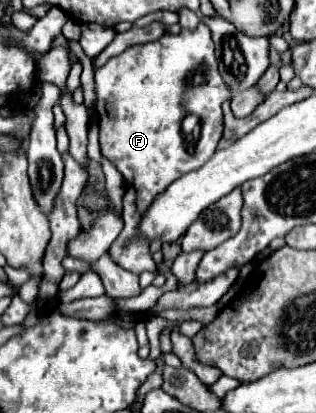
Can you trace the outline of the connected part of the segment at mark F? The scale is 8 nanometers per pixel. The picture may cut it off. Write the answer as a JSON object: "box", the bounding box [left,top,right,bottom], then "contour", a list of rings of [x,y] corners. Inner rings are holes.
{"box":[94,22,230,274],"contour":[[[200,22],[194,30],[182,28],[178,36],[164,34],[156,42],[132,46],[98,68],[94,78],[98,94],[94,114],[100,120],[100,148],[126,178],[124,230],[108,254],[120,268],[132,274],[158,272],[150,256],[150,242],[138,230],[142,212],[174,180],[208,162],[224,130],[220,104],[230,98],[230,90],[226,90],[218,74],[210,28]],[[188,116],[196,116],[198,122],[184,126]]]}

